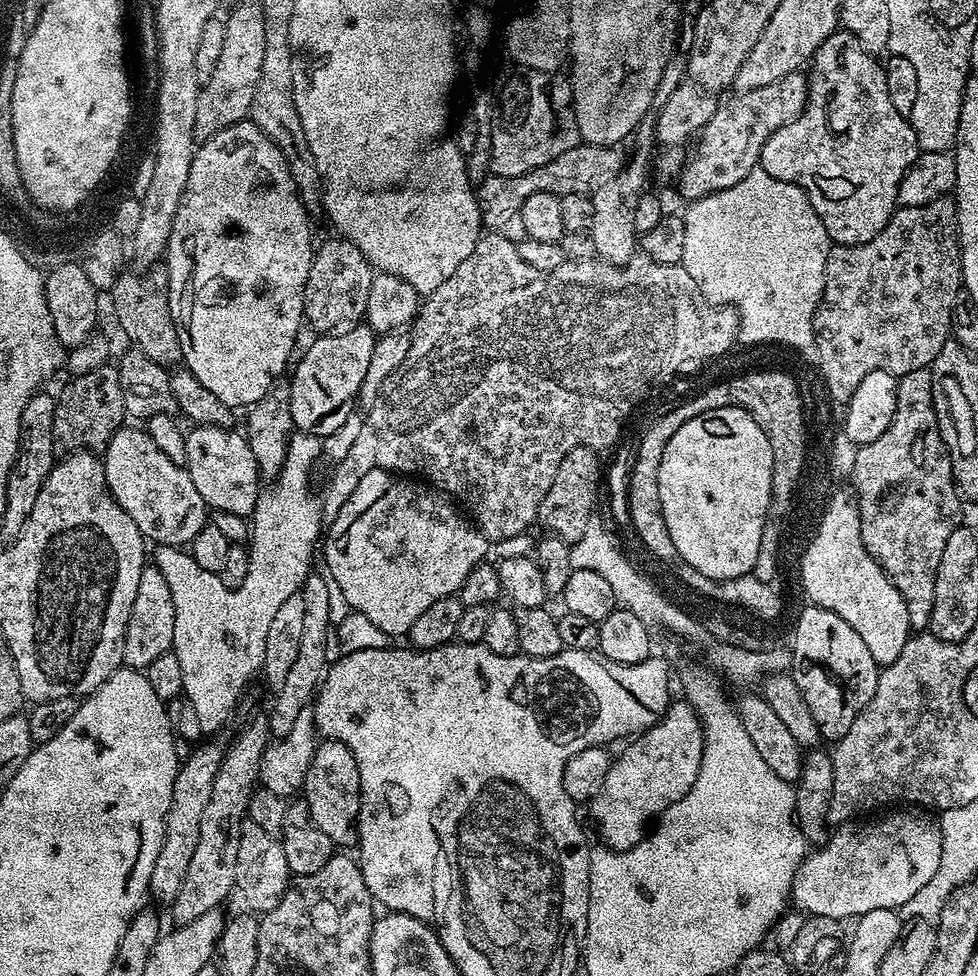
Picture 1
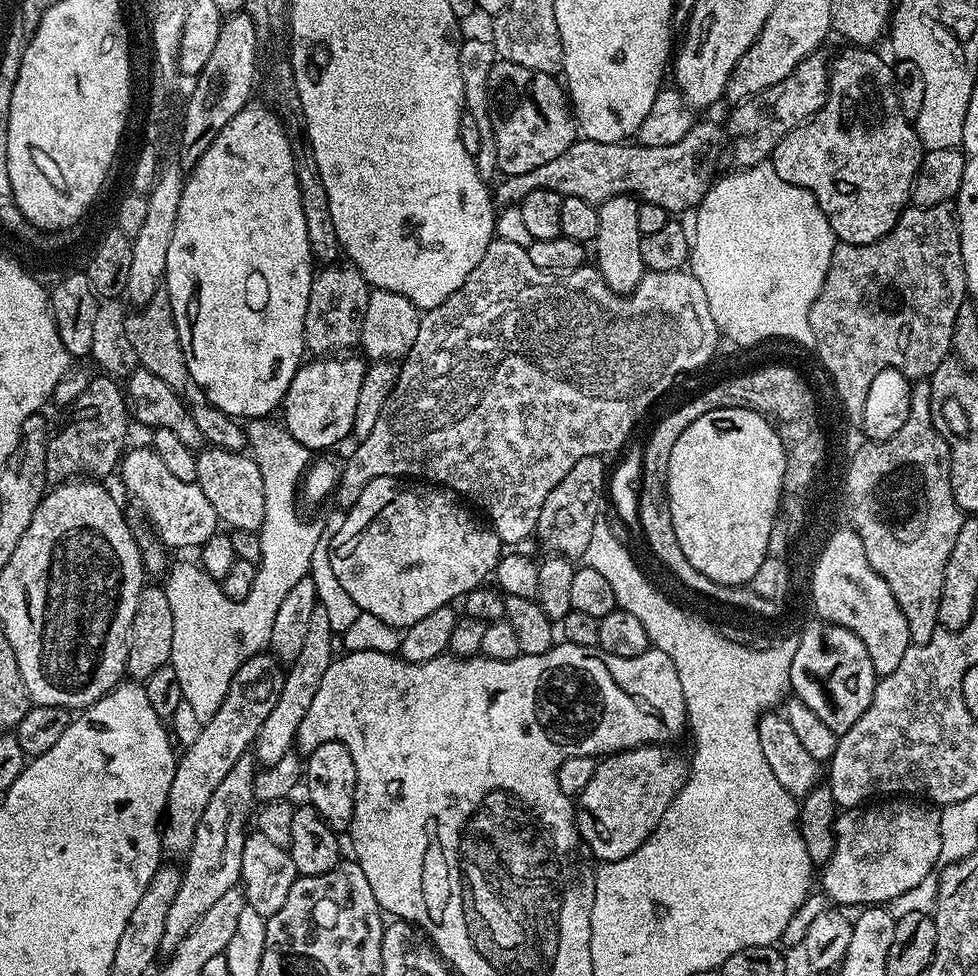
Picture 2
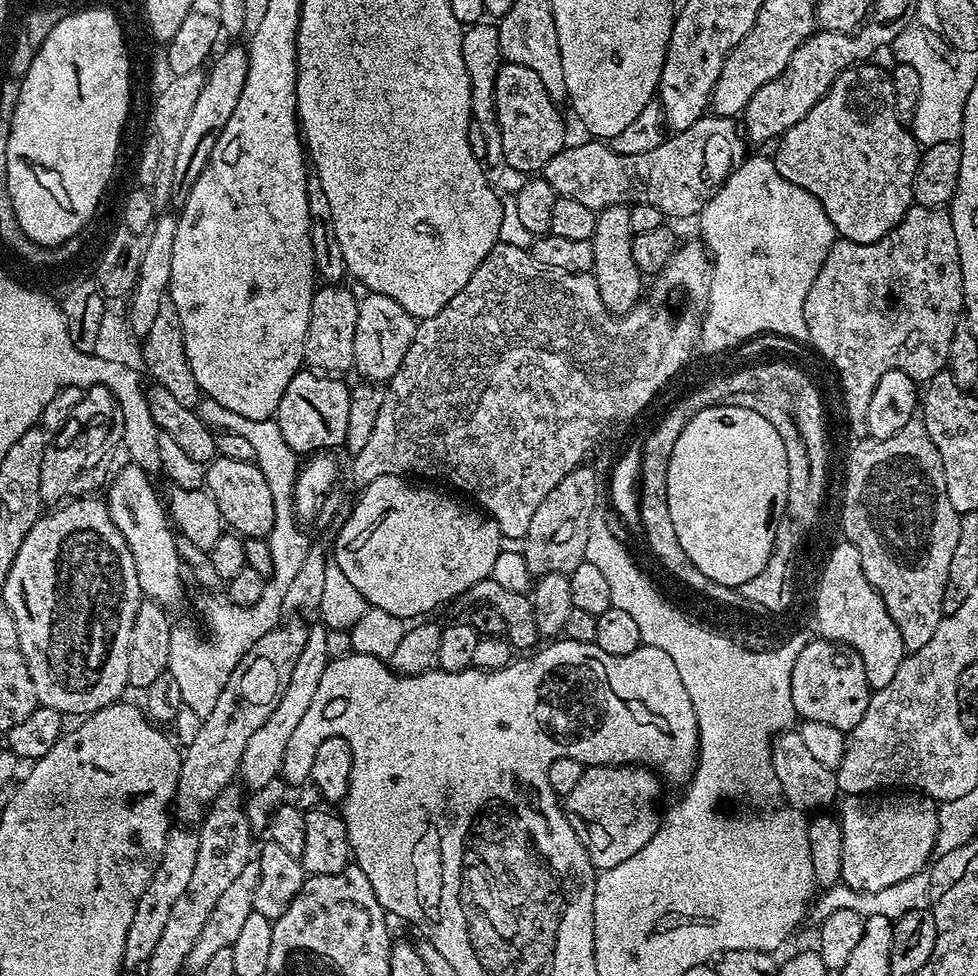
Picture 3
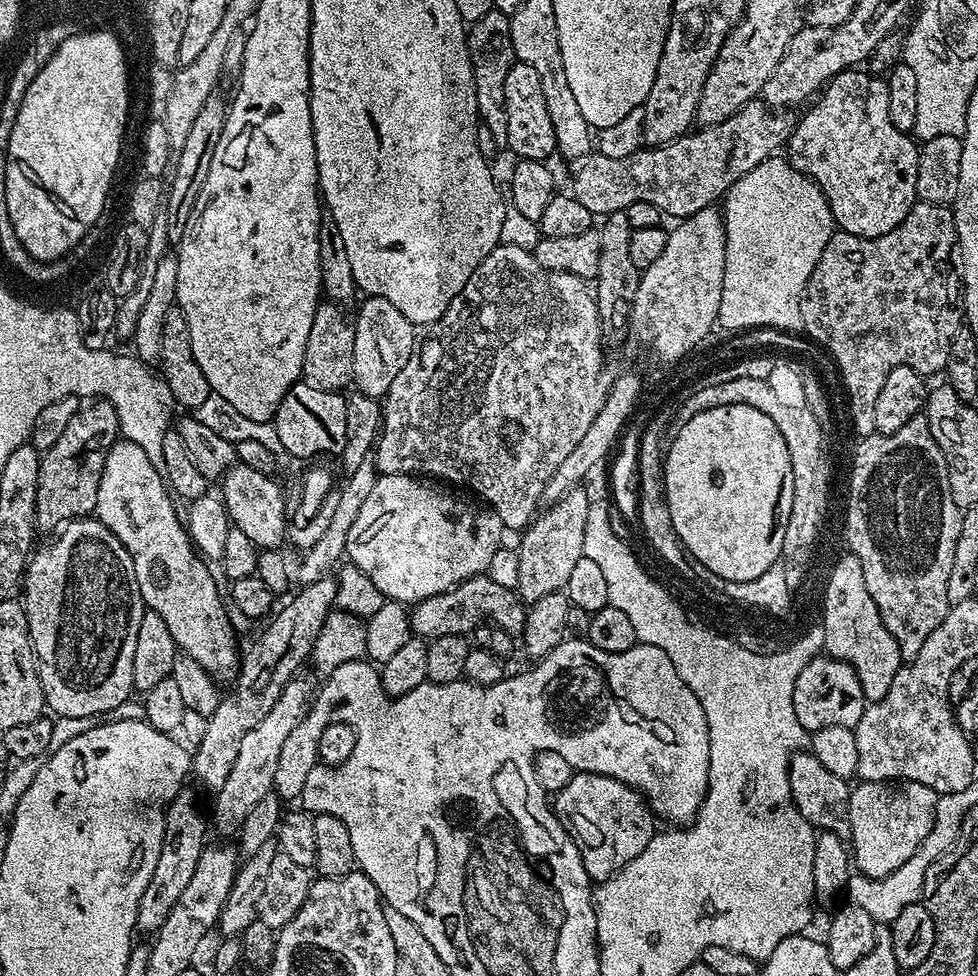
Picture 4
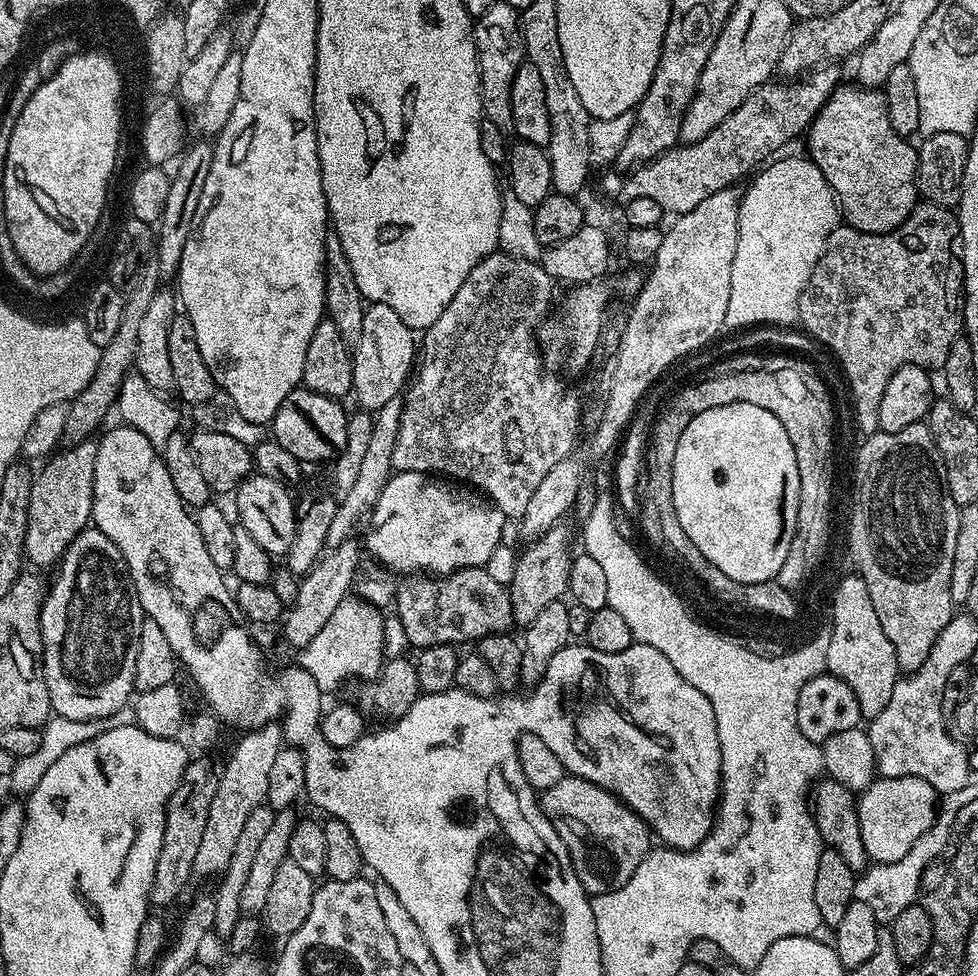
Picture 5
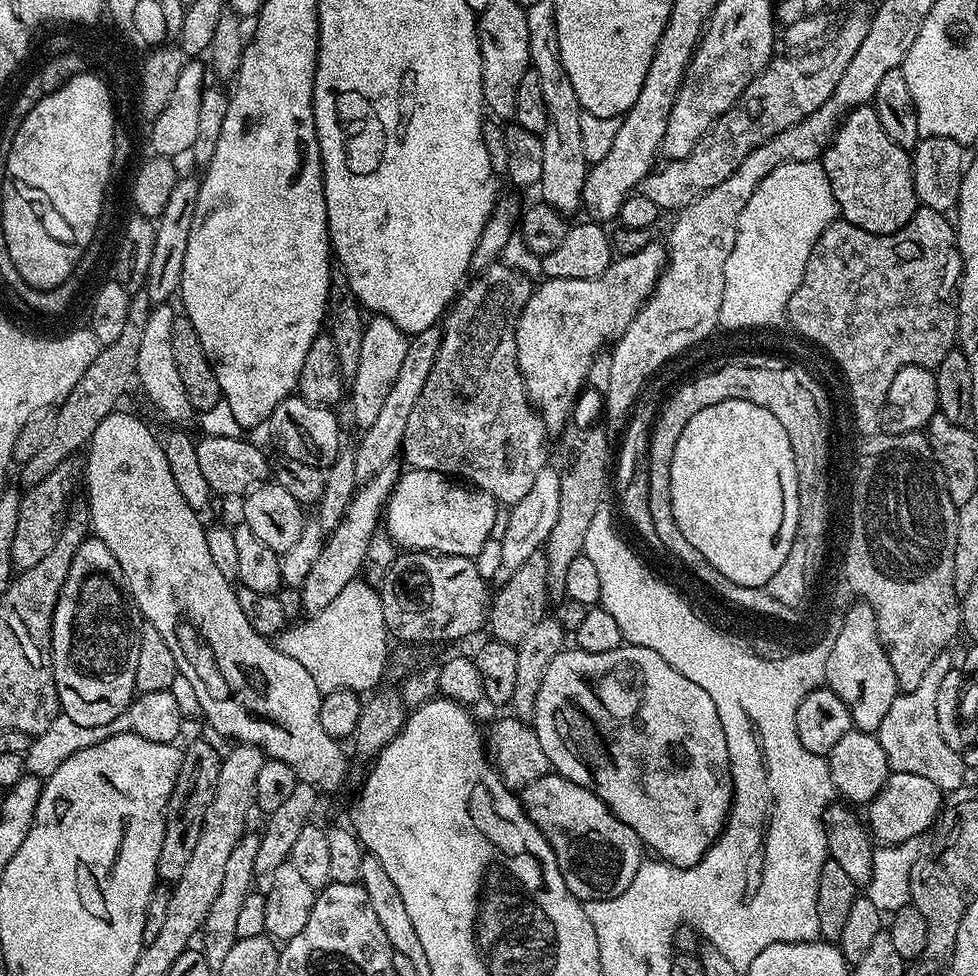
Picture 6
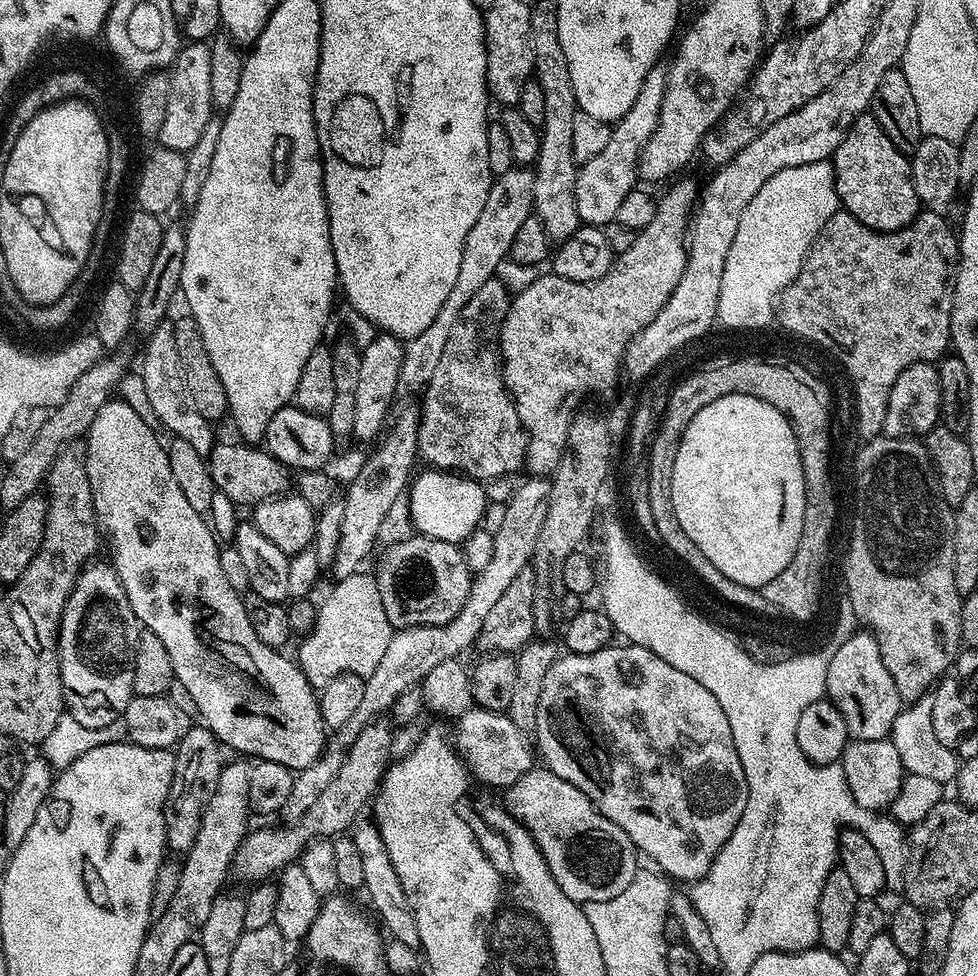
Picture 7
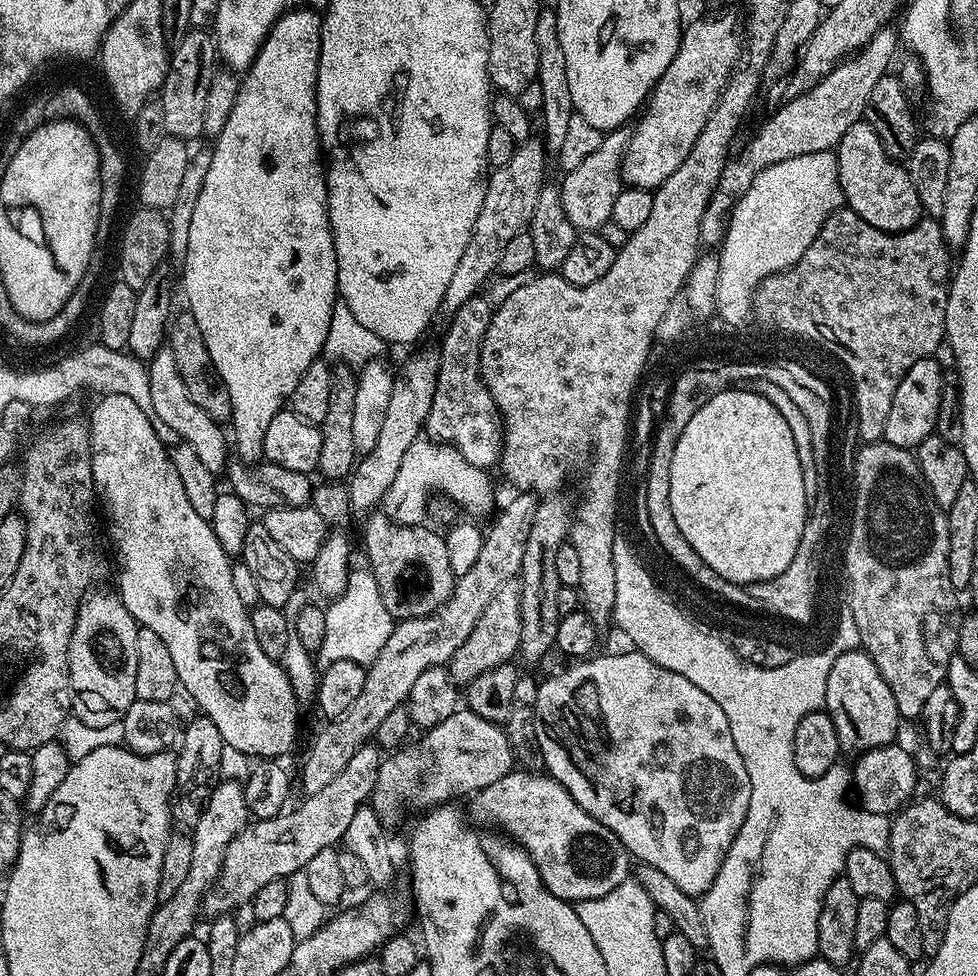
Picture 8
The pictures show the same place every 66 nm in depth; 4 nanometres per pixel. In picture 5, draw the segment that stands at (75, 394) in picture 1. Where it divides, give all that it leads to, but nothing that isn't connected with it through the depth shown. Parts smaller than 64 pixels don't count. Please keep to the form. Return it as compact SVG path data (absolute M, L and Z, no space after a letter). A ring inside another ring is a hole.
M89 438L61 447L43 461L44 469L35 473L24 539L24 559L29 565L32 563L49 569L59 565L61 556L73 538L89 527L94 506L96 446L97 441Z

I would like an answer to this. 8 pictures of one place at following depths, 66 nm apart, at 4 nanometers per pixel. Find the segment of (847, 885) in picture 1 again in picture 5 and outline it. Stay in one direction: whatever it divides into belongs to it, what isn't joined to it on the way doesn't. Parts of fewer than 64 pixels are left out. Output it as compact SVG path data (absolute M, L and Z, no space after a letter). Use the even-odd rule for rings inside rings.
M877 777L857 799L859 826L868 857L878 864L892 864L909 853L911 846L936 820L938 794L922 778Z

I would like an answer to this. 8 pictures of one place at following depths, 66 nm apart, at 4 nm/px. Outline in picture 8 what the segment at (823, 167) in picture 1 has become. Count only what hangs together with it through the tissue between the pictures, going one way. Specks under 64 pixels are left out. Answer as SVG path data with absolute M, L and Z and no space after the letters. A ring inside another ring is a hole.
M867 120L854 122L854 126L842 134L834 151L844 204L852 208L862 222L870 222L870 226L883 232L904 232L922 219L918 193L914 191L914 182L910 182L907 167L886 154L878 134Z

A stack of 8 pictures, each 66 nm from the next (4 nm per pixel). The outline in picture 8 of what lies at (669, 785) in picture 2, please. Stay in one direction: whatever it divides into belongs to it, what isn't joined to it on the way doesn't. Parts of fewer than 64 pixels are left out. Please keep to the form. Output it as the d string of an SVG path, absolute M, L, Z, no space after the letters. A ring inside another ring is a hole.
M513 770L506 774L506 778L498 778L498 782L486 786L482 790L471 793L468 804L468 812L480 824L493 824L493 829L499 830L507 839L520 845L523 855L528 856L534 862L534 866L538 870L538 874L542 878L545 888L550 890L550 894L554 894L558 898L562 898L565 902L575 902L577 900L589 900L590 898L602 898L606 894L610 894L610 890L615 890L618 886L622 886L624 880L629 879L630 868L628 872L628 860L630 861L630 853L627 846L620 841L618 834L614 834L614 830L610 830L606 826L602 826L602 822L598 822L598 818L591 816L582 808L580 803L568 793L566 786L562 786L557 780L545 774L540 770Z

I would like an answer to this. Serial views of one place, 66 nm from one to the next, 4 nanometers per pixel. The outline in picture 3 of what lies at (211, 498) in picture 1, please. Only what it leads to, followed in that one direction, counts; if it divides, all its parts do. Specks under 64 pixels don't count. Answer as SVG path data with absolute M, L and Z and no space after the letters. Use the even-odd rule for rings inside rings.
M217 455L206 468L206 488L218 502L225 525L231 531L247 538L263 536L267 538L274 526L274 494L270 492L270 482L254 462L238 462L234 458Z

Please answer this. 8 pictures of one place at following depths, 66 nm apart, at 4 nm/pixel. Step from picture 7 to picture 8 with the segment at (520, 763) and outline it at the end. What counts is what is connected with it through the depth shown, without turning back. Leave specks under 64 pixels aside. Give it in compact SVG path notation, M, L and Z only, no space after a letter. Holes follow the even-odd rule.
M466 706L457 708L446 722L438 722L421 736L421 740L413 739L403 750L393 751L380 763L370 805L386 828L401 818L404 806L419 810L437 807L451 801L448 799L456 788L471 794L513 771L514 757L507 731L497 721L482 718Z

